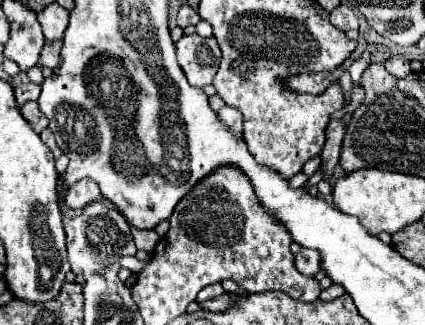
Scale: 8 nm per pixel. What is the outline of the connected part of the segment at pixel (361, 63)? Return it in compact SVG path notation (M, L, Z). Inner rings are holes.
M363 53L359 59L355 59L353 61L353 65L349 67L349 73L351 73L351 79L355 81L355 83L359 83L359 79L361 79L361 73L367 69L371 65L371 53Z

